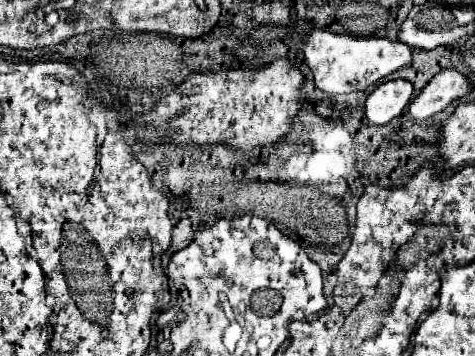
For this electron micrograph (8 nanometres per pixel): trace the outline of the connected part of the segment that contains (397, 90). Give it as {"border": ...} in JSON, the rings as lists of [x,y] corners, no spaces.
{"border":[[[385,80],[365,100],[365,116],[373,124],[387,124],[411,100],[413,86],[407,80]]]}

